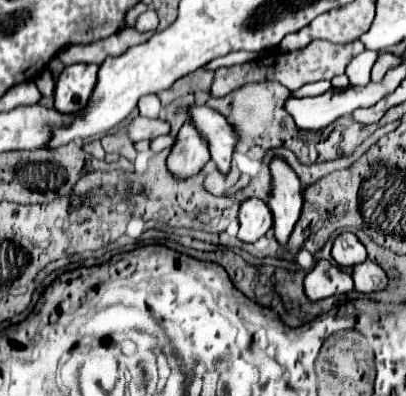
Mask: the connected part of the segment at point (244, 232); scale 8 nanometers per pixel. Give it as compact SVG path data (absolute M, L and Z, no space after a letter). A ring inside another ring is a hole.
M250 197L242 201L238 221L238 239L244 243L254 243L260 235L266 235L272 229L272 211L262 199Z

